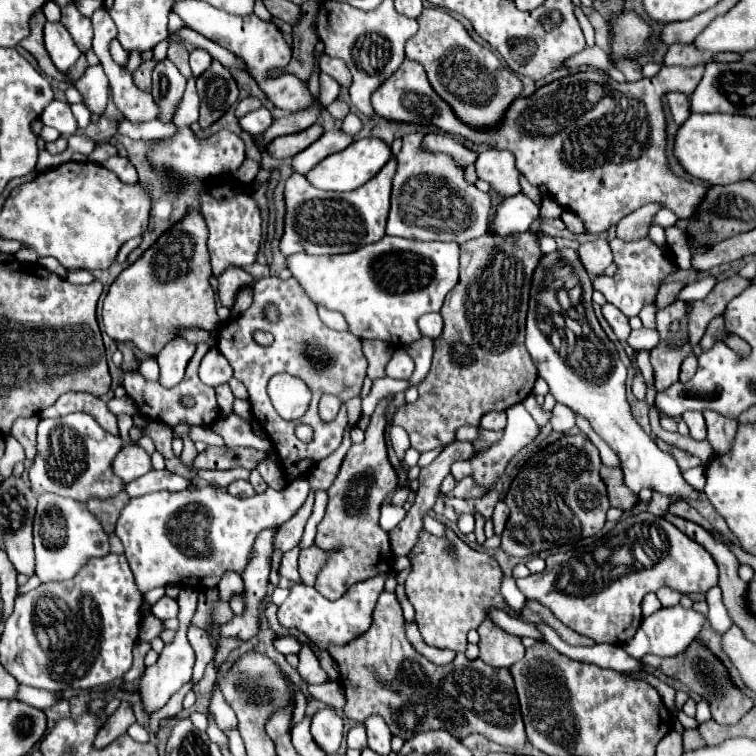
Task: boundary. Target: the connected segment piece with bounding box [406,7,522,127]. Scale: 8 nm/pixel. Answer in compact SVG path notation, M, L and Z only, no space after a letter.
M424 9L418 17L418 33L406 43L406 57L422 63L430 85L470 127L492 127L508 109L512 99L520 97L522 81L508 71L500 59L486 47L478 45L464 25L444 9Z

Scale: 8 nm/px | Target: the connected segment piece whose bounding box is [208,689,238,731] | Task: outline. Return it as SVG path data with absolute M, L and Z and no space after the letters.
M214 689L212 691L212 697L210 697L210 705L208 709L212 711L212 717L216 721L216 725L222 729L222 731L232 731L232 729L238 729L238 719L232 711L232 707L224 701L220 689Z

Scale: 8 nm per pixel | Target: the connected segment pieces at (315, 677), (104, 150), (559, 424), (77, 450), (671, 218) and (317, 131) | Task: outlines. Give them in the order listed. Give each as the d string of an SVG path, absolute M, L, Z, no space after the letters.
M300 643L300 669L298 669L298 673L310 685L328 681L328 675L320 669L316 655L312 653L312 649L306 643Z
M102 143L102 145L96 145L96 149L88 155L88 159L94 161L94 163L104 163L106 159L110 159L114 155L118 155L116 147L112 147L110 143Z
M556 403L556 407L552 409L552 427L560 435L566 435L574 427L574 413L572 413L572 409L568 409L562 403Z
M70 413L70 415L64 415L64 417L56 417L56 419L40 419L40 425L38 425L38 455L34 459L34 465L28 471L32 489L38 495L40 495L40 491L52 491L52 493L72 497L72 499L80 499L80 501L86 501L88 497L100 497L100 499L112 497L112 495L116 495L124 489L122 479L118 479L110 469L110 463L112 463L112 459L116 457L116 453L120 451L122 445L124 445L124 441L118 435L108 435L96 423L96 419L92 419L86 413Z
M660 209L654 217L652 217L652 223L650 225L660 225L660 227L672 227L674 223L678 221L678 217L672 213L672 211L666 211L666 209Z
M312 125L300 133L292 133L292 135L284 135L284 137L278 137L276 141L272 141L266 151L270 157L274 159L286 159L286 157L292 157L296 153L300 153L302 149L306 149L308 145L312 145L320 135L324 133L324 129L320 125Z

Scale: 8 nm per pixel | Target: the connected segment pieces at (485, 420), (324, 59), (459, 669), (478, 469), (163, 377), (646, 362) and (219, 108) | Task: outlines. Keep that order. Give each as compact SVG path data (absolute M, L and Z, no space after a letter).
M490 411L480 421L480 425L484 429L490 429L490 431L502 431L504 423L506 423L506 413L504 411Z
M320 55L320 71L328 73L330 77L334 77L344 87L350 87L350 83L352 83L346 63L340 61L340 59L332 59L328 55Z
M386 591L380 593L380 599L372 613L372 627L364 635L360 635L360 639L354 639L344 647L332 647L332 649L328 647L328 653L334 657L334 661L340 667L340 683L348 699L344 707L344 715L348 719L362 723L368 715L378 713L386 719L392 735L398 735L404 741L412 739L416 733L446 729L456 739L464 739L472 733L480 733L490 741L512 749L520 749L526 743L520 703L518 703L516 685L510 669L490 667L482 659L470 661L464 653L458 653L456 659L446 667L438 667L430 663L424 655L416 653L416 649L408 643L404 635L402 609L394 593L386 593Z
M524 405L510 407L510 409L508 409L508 425L506 425L506 429L504 429L502 439L496 441L496 443L492 443L490 447L478 451L476 455L472 455L472 457L466 459L466 461L456 461L456 463L452 465L452 471L450 471L450 473L452 473L456 479L472 477L472 479L476 479L476 485L480 485L480 487L484 489L484 493L490 493L490 491L496 487L498 479L504 475L506 465L510 463L510 459L512 459L522 447L526 447L528 443L532 443L532 441L538 437L538 433L540 433L540 427L538 427L536 421L532 419L532 415L524 409Z
M172 339L158 355L158 365L160 365L160 383L164 387L174 387L182 381L186 365L190 357L194 355L196 345L188 343L184 339Z
M642 350L638 353L638 367L647 385L654 385L654 372L650 364L650 353Z
M212 61L212 65L196 77L196 87L200 95L200 119L202 127L218 121L236 101L238 101L238 85L232 73L220 63Z

